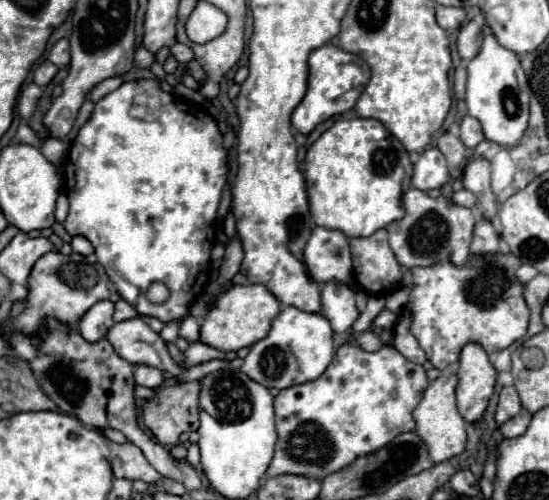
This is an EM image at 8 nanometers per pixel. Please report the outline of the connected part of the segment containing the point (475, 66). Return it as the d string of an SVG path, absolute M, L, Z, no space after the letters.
M485 27L483 33L483 47L479 55L467 65L467 113L481 123L487 141L493 141L501 147L515 147L521 143L523 133L527 131L531 89L519 57L513 51L501 47L491 29Z

